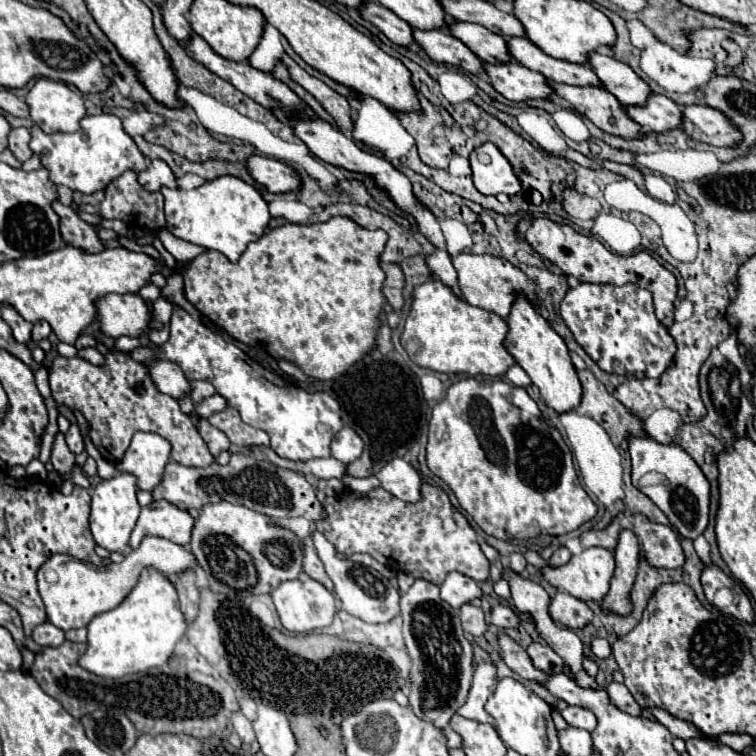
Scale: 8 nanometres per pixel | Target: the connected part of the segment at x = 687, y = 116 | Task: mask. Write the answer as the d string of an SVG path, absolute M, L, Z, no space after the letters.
M688 105L682 111L682 129L694 139L714 147L736 147L742 141L742 131L730 117L708 105Z

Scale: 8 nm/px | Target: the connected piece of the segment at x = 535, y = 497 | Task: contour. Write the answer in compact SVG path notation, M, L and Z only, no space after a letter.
M462 379L450 385L446 397L432 409L426 463L430 471L452 489L460 507L472 515L480 529L504 541L570 533L596 515L596 505L582 489L572 463L572 451L558 429L550 429L542 421L540 409L526 389L502 381L484 383L478 379Z

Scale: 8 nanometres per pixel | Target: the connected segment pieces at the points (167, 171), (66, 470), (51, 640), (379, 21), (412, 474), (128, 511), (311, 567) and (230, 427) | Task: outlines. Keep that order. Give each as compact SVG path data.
M160 159L150 161L148 169L138 173L138 181L146 191L160 191L160 187L178 187L172 169Z
M58 433L56 441L54 441L54 449L52 449L52 459L50 463L54 465L56 473L64 479L70 481L72 479L72 471L74 471L74 453L68 449L68 445L64 443L64 435Z
M46 621L32 631L32 639L42 647L58 647L64 643L64 631Z
M368 1L362 9L360 9L362 17L372 21L392 43L400 45L400 47L410 47L414 45L414 31L412 27L400 19L398 15L394 15L390 9L382 7L380 3L374 3L374 1Z
M402 457L392 459L376 477L382 481L382 487L394 497L408 503L422 501L422 479L418 471Z
M120 473L108 481L100 481L92 491L92 511L90 511L90 531L96 545L126 555L130 551L130 533L138 521L140 505L136 499L136 477L130 473Z
M308 541L306 547L304 547L304 571L306 571L312 579L316 579L318 583L322 583L330 593L334 593L334 583L332 583L332 579L326 575L324 567L322 567L322 561L318 559L318 555L316 555L316 551L314 551L312 541Z
M232 409L232 415L210 415L208 417L210 425L218 427L220 431L226 433L226 437L240 445L240 447L248 447L248 445L268 445L268 433L262 429L256 429L248 423L242 421L242 417L238 415L236 409Z

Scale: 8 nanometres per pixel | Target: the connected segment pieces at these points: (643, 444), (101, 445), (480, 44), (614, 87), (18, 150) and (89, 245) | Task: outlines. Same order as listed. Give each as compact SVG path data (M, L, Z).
M650 437L646 439L630 439L630 457L632 457L632 483L640 481L642 475L650 471L658 471L668 477L670 485L652 489L646 493L670 519L670 525L686 539L700 537L708 527L708 511L710 511L710 483L702 475L696 461L678 445L662 445Z
M96 343L96 347L104 355L104 365L58 355L50 367L50 389L58 405L76 407L84 413L92 427L92 443L106 461L118 463L124 457L132 435L136 431L150 431L172 443L174 461L188 467L206 467L214 463L214 457L192 419L180 411L174 397L164 395L154 387L148 369L142 363L130 359L130 355L108 349L104 343Z
M450 23L450 33L470 47L484 63L510 63L512 55L506 47L506 39L474 23Z
M594 51L594 55L590 55L590 67L602 79L604 89L618 97L618 101L626 107L644 107L646 99L652 95L650 85L644 79L640 79L630 65L614 57Z
M18 127L18 129L12 129L10 135L8 135L8 149L14 153L14 157L18 161L26 161L30 155L32 155L32 149L30 149L30 133L28 129L24 127Z
M58 199L52 203L52 209L60 217L60 233L62 239L74 247L80 247L84 251L102 251L104 245L98 239L94 227L78 217L78 213L72 207L62 205Z

